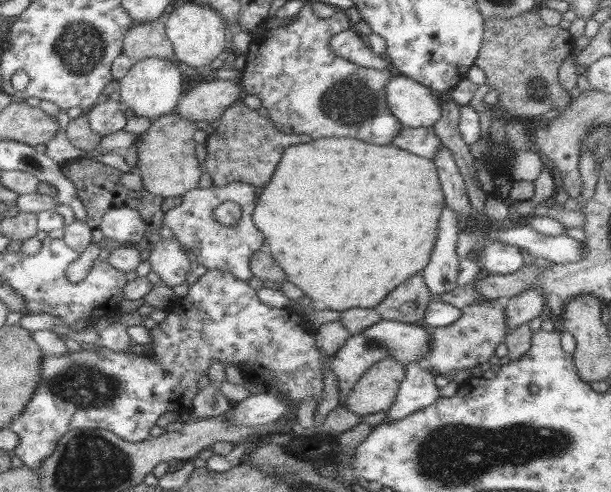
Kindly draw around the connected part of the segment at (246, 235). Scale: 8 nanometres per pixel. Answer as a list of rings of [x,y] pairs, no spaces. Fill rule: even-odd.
[[[232,182],[227,186],[212,185],[210,188],[189,191],[183,197],[183,203],[171,209],[165,215],[165,224],[185,245],[190,255],[202,266],[209,269],[230,271],[241,280],[248,281],[254,274],[251,269],[252,257],[267,247],[264,233],[255,223],[255,209],[259,203],[258,186],[247,182]],[[226,202],[240,203],[244,208],[243,220],[236,227],[226,227],[217,220],[215,211]]]

